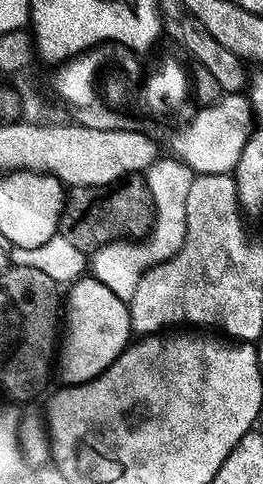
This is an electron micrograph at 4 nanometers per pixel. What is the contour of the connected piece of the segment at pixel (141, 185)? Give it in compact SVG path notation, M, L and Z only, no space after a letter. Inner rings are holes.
M131 176L103 186L76 186L65 195L60 234L85 252L111 246L113 242L141 240L154 229L154 197L145 177Z

